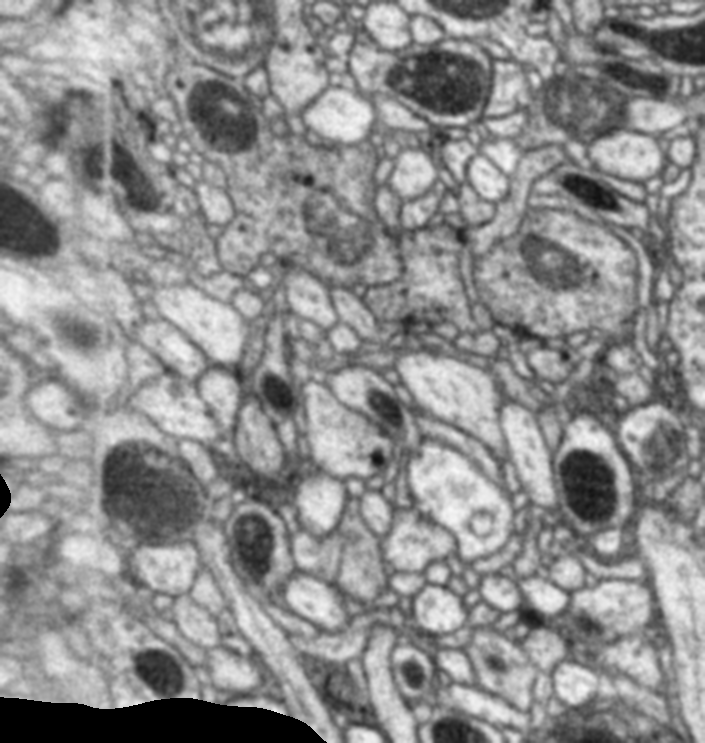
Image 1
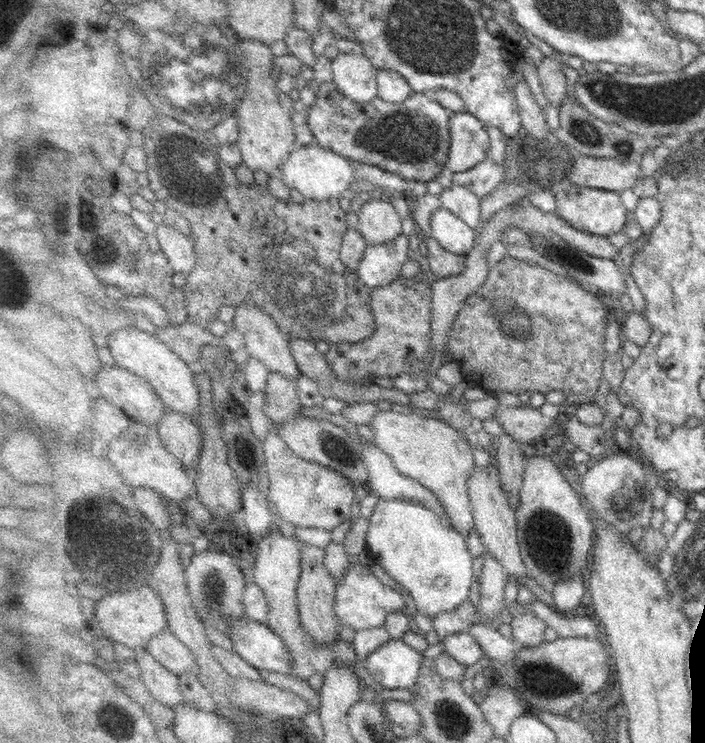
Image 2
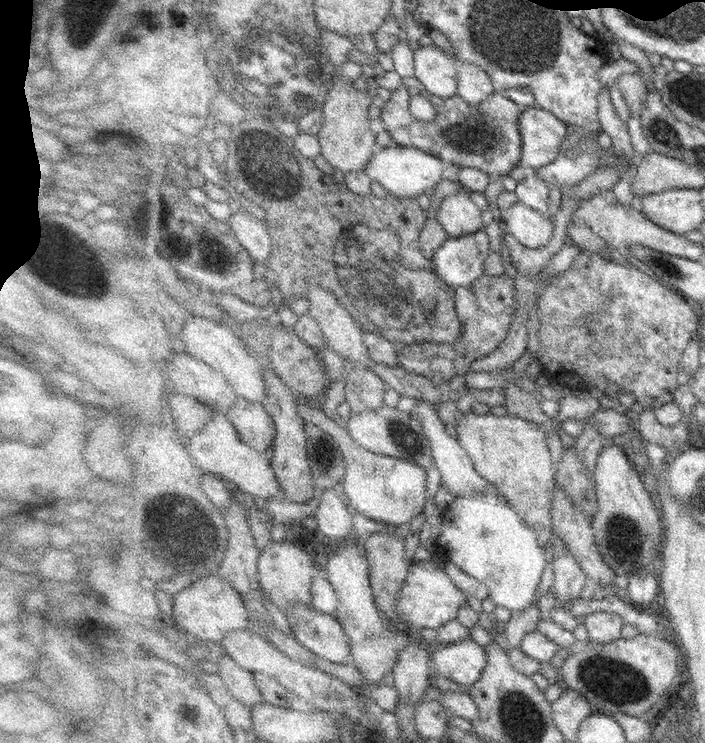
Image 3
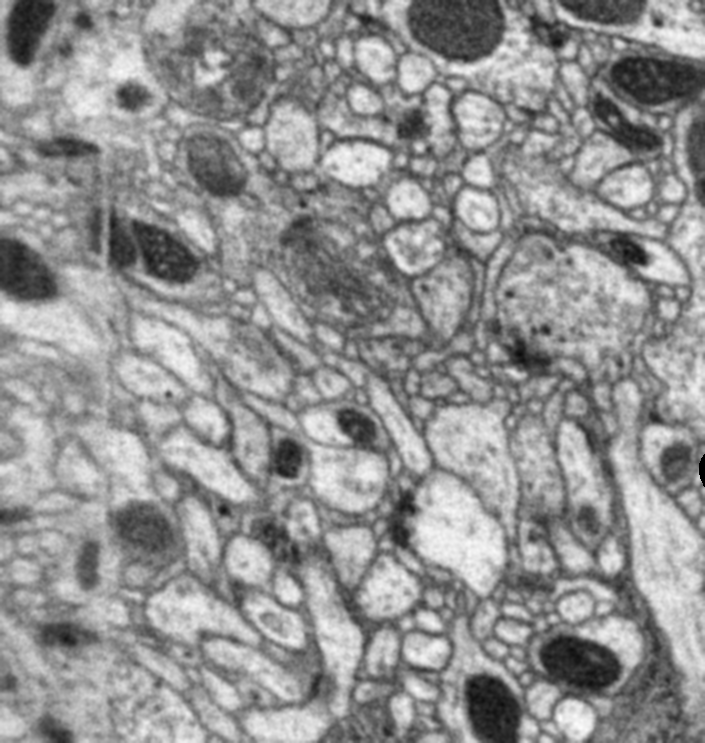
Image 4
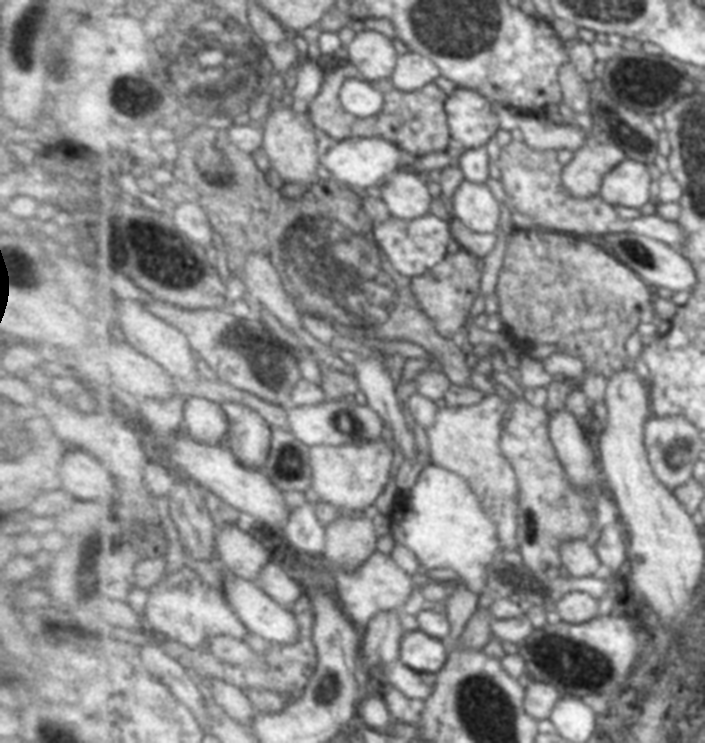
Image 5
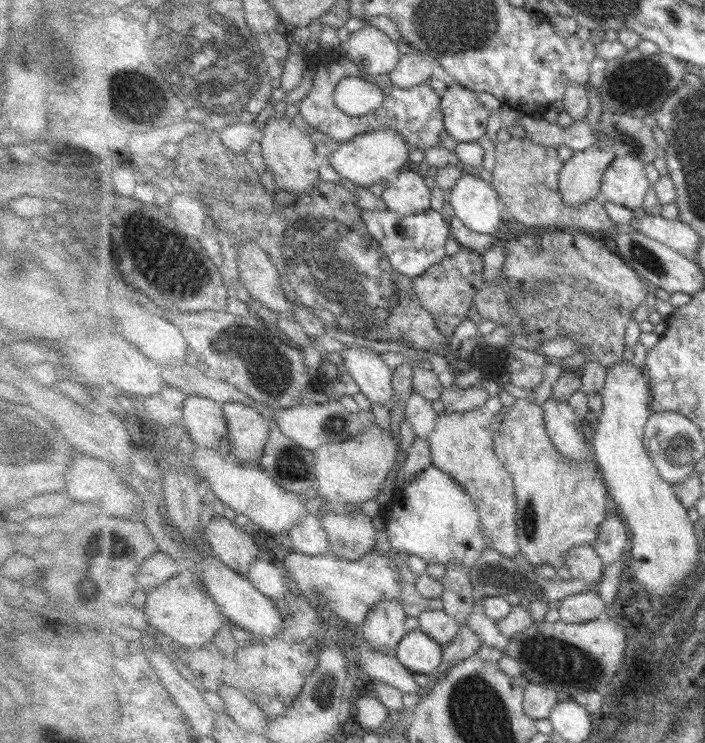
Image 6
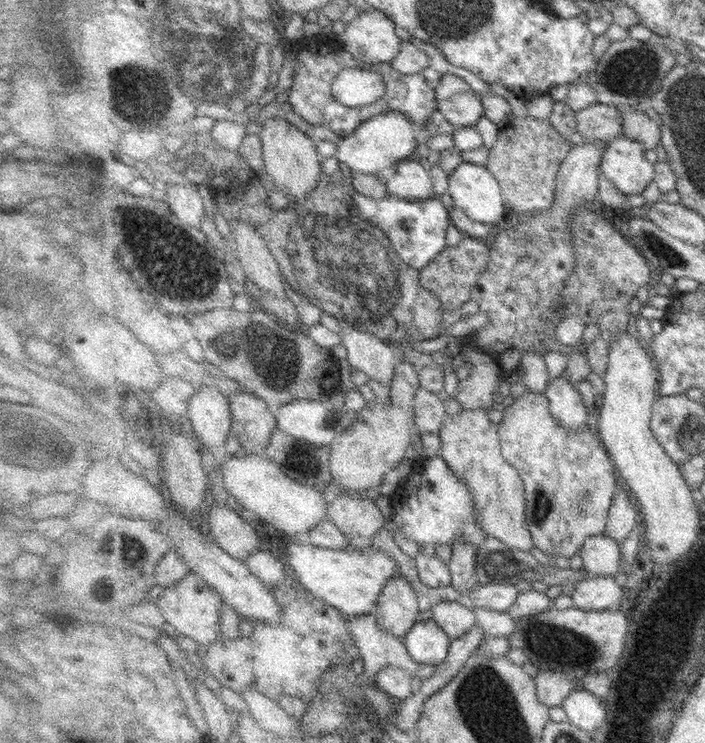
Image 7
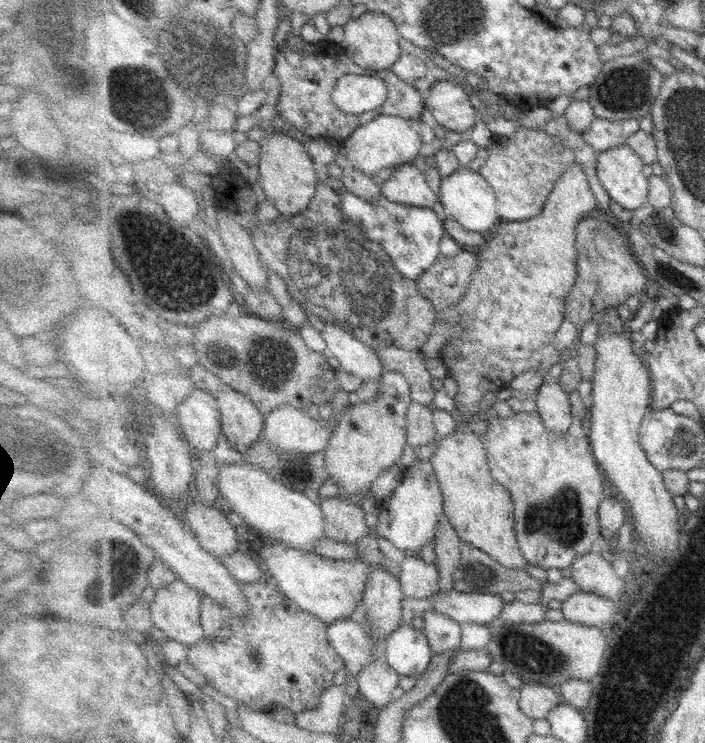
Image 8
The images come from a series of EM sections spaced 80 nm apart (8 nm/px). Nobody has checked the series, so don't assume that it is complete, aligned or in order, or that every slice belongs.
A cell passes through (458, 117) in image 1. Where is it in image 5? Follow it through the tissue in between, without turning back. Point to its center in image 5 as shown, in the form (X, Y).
(417, 121)

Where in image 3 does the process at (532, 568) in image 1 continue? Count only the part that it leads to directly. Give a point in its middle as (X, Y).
(569, 579)

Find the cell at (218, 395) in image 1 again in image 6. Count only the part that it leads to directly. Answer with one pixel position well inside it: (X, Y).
(205, 420)

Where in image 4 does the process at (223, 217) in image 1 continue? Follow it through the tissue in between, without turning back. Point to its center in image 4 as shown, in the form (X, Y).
(198, 227)

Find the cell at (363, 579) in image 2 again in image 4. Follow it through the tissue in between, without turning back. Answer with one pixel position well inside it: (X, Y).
(389, 591)

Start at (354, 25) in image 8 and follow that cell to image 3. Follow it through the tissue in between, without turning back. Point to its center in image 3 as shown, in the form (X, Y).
(438, 72)

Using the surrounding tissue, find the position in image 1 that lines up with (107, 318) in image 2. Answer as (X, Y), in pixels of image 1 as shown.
(141, 267)

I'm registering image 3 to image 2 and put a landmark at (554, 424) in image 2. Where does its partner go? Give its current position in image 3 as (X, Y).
(632, 423)

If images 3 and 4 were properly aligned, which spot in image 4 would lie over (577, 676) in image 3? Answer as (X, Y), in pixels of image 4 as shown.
(551, 659)

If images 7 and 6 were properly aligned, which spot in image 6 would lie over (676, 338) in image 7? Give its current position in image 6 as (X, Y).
(670, 353)

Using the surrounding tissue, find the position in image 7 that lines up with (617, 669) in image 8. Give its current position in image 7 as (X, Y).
(631, 655)

